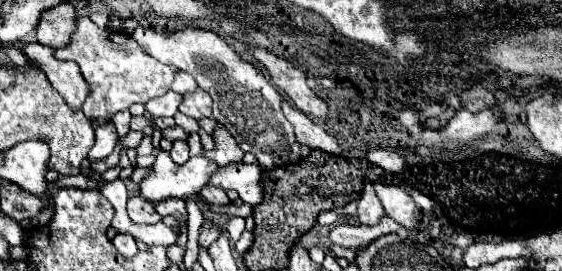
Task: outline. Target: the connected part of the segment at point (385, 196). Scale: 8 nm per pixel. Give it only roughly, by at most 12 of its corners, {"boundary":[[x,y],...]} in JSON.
{"boundary":[[375,185],[385,213],[405,229],[421,211],[405,189]]}

